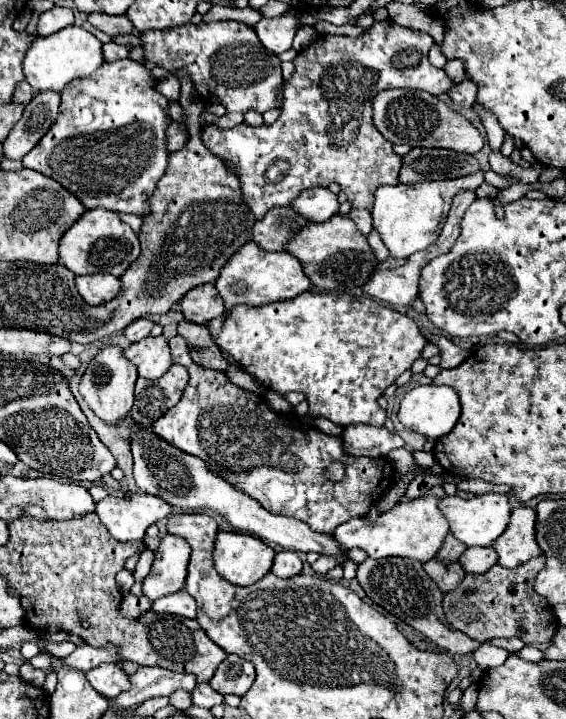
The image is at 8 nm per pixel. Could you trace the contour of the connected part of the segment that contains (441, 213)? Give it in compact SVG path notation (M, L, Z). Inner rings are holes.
M478 171L470 177L444 179L444 181L418 181L418 183L398 183L384 185L376 189L376 201L372 207L374 229L384 239L388 251L396 259L408 259L410 255L428 249L442 233L446 215L452 207L452 197L460 191L476 191L484 183L484 173Z

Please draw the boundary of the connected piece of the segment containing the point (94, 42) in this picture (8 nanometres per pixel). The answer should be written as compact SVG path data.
M70 25L50 37L40 37L36 43L32 43L24 59L26 81L32 85L34 91L48 89L60 93L70 81L92 75L104 63L102 45L104 43L100 39L96 39L92 33L76 25Z

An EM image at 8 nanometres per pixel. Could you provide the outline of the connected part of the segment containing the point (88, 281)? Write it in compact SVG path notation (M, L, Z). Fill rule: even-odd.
M106 273L84 275L84 277L76 277L76 289L88 305L100 305L112 301L118 295L118 291L122 289L122 281Z

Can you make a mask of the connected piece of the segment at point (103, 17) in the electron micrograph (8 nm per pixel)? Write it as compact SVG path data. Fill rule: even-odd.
M90 13L88 21L90 21L96 29L104 31L104 33L110 35L110 37L130 35L130 33L134 31L134 25L130 23L130 19L128 19L126 15L114 17L114 15L106 15L106 13Z

